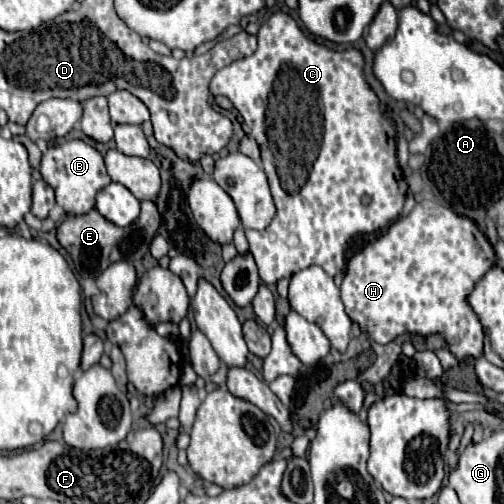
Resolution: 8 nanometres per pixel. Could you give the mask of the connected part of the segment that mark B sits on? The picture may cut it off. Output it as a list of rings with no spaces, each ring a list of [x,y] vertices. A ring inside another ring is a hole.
[[[67,140],[59,146],[49,146],[49,150],[43,154],[41,160],[41,174],[43,180],[55,190],[57,204],[67,214],[75,214],[75,216],[95,208],[95,194],[111,182],[103,164],[103,156],[93,146],[81,140]]]

